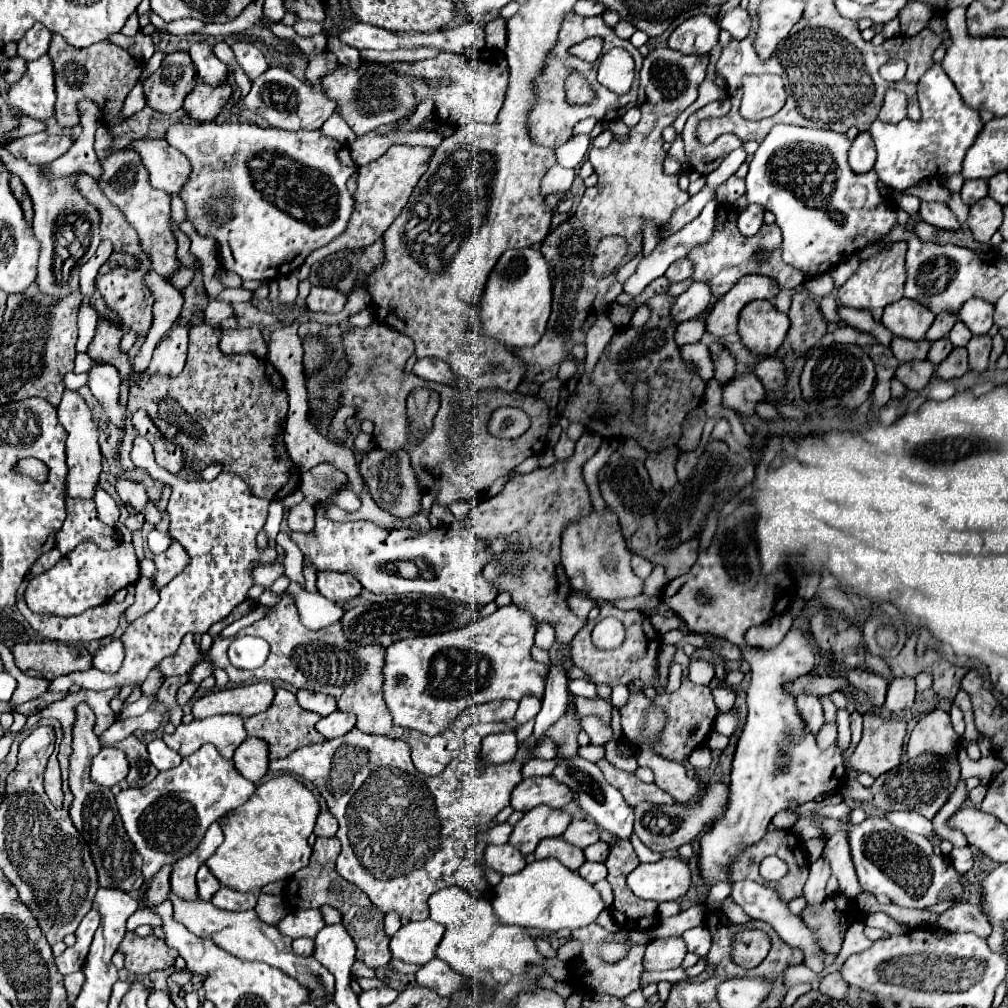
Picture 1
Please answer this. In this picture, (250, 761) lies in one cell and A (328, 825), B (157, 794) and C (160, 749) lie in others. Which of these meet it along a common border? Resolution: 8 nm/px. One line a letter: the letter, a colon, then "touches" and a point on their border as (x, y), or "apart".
A: apart
B: touches (241, 773)
C: apart

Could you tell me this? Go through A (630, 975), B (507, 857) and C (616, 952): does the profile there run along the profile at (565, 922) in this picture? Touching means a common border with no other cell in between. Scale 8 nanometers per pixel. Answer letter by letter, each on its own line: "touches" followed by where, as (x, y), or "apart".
A: touches (582, 926)
B: touches (515, 872)
C: apart

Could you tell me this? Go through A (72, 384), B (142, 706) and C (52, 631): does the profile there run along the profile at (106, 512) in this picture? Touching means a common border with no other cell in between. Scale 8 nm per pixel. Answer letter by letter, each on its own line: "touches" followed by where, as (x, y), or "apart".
A: apart
B: apart
C: apart

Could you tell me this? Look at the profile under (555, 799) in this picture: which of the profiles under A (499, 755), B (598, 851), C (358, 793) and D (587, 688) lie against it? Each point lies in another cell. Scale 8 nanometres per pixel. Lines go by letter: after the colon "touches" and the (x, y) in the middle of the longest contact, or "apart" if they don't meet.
A: apart
B: apart
C: touches (513, 789)
D: apart

